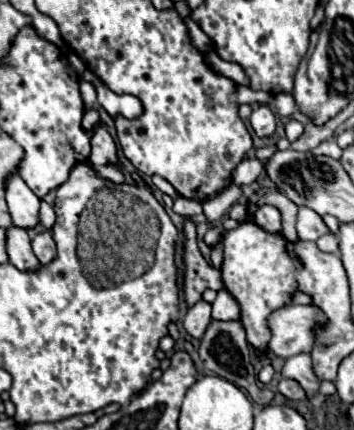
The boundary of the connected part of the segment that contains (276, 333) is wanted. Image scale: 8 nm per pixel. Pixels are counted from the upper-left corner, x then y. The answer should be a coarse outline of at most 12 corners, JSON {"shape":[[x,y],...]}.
{"shape":[[289,305],[269,317],[271,353],[309,353],[315,327],[327,323],[311,305]]}

